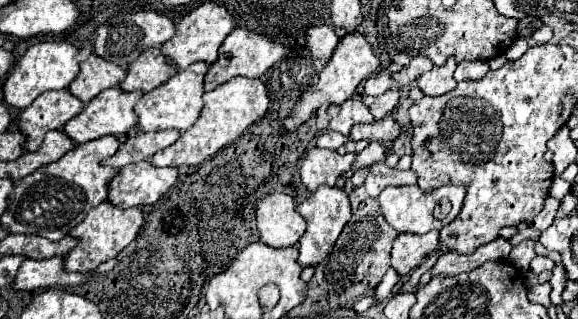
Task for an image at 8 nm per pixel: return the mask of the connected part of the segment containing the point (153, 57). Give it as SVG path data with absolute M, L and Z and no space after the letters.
M148 48L138 56L126 70L126 78L120 82L120 90L124 92L150 92L156 86L164 84L176 74L176 70L166 64L160 56L160 48Z

